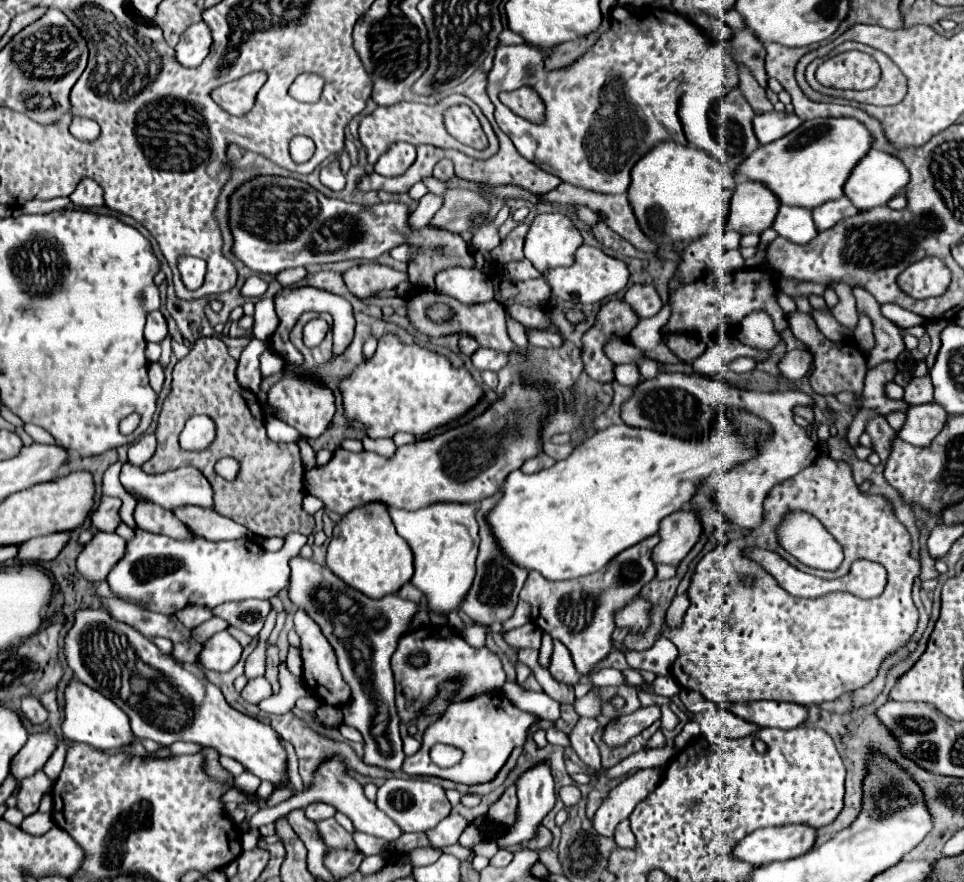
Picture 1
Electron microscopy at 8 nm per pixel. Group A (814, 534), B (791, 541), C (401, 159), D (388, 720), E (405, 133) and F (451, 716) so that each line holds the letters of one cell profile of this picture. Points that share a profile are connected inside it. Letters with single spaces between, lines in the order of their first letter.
A B
C
D
E
F

